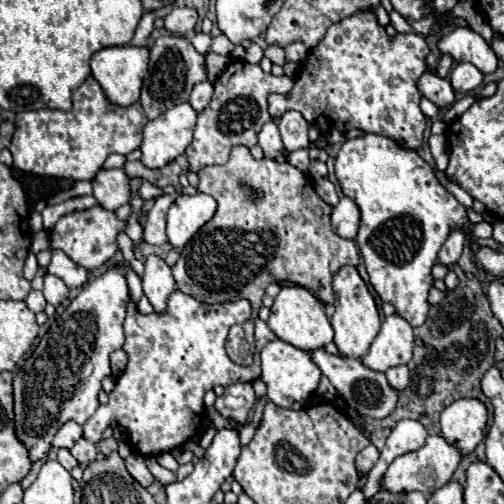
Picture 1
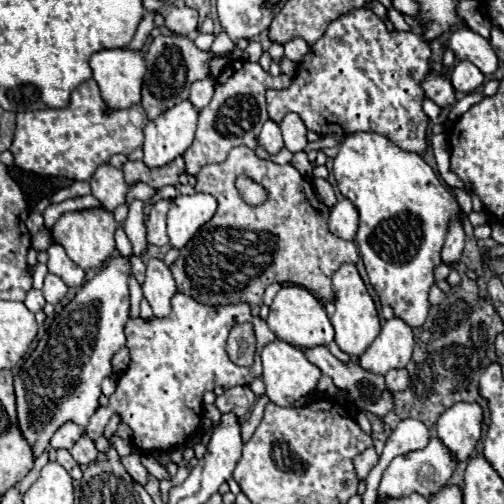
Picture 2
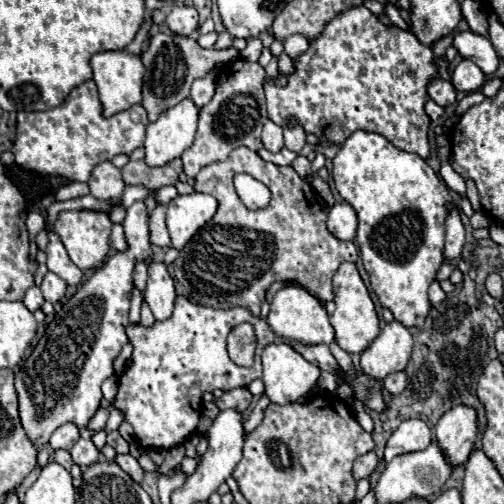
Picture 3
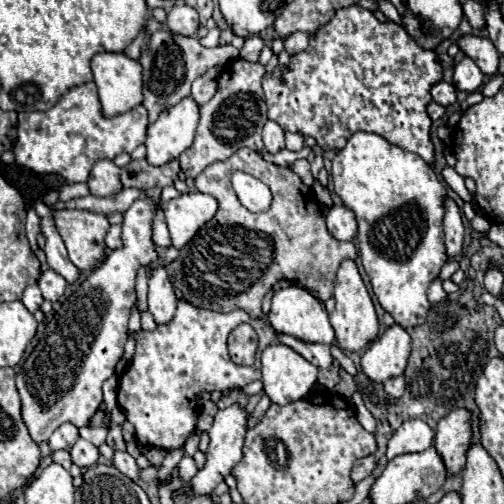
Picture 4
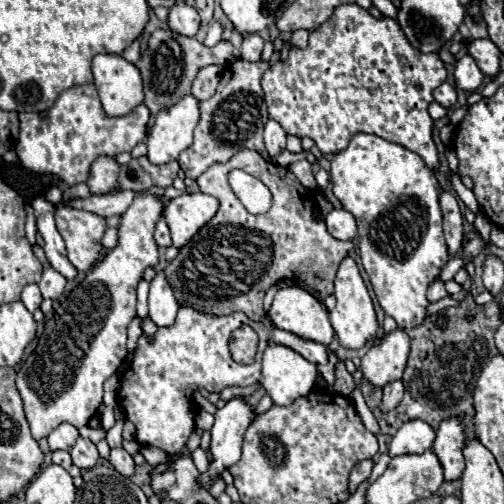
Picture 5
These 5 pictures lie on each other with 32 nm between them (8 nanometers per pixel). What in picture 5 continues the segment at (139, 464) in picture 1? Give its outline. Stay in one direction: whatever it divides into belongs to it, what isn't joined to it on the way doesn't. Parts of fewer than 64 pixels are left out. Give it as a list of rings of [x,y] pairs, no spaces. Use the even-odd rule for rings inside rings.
[[[114,448],[110,452],[110,464],[124,476],[134,476],[134,470],[136,470],[136,464],[132,460],[132,456],[126,452],[126,450],[120,450],[120,448]]]

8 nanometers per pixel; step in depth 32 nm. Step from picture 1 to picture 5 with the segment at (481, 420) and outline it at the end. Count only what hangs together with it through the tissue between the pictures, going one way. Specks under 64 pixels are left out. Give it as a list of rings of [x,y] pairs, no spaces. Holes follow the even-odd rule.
[[[450,416],[440,422],[440,428],[436,430],[434,452],[440,458],[446,480],[454,480],[462,476],[462,470],[464,470],[462,448],[466,438],[468,436],[460,416]]]

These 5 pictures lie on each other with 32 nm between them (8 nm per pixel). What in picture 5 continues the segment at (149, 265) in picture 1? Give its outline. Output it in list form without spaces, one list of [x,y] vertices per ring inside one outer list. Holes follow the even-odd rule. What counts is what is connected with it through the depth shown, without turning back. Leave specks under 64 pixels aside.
[[[158,270],[154,280],[150,282],[148,306],[150,306],[150,318],[154,320],[156,326],[172,326],[178,302],[174,298],[170,282],[166,280],[164,270]]]

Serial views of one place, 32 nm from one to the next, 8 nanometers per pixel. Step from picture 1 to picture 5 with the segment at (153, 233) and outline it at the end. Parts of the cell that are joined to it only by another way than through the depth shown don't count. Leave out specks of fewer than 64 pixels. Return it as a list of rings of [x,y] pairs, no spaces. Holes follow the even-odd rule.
[[[160,216],[160,220],[156,222],[156,230],[154,230],[154,240],[156,240],[156,244],[158,246],[170,246],[172,244],[172,240],[170,240],[170,230],[168,230],[168,226],[166,226],[166,220]]]

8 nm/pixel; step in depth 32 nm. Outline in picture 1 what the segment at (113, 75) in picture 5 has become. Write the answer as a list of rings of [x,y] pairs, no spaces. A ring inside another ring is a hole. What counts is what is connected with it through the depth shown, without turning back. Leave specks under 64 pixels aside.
[[[108,46],[98,50],[92,60],[90,60],[90,68],[92,68],[92,76],[100,82],[100,86],[104,88],[106,96],[120,106],[128,106],[140,100],[140,88],[142,88],[142,80],[144,74],[148,70],[148,60],[150,60],[150,52],[146,46]]]

